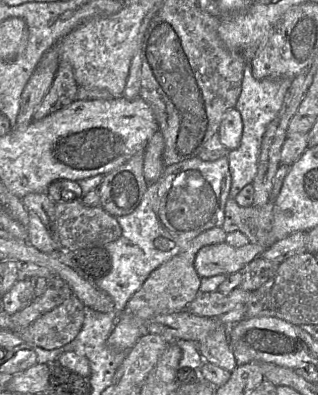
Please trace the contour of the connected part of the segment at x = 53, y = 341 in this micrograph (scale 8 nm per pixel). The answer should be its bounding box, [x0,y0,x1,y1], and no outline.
[22,294,86,349]

